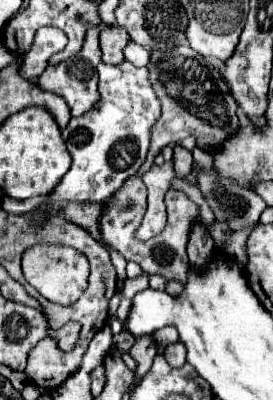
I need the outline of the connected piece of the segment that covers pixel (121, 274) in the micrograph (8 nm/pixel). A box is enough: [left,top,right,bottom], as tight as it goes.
[107,248,127,282]

